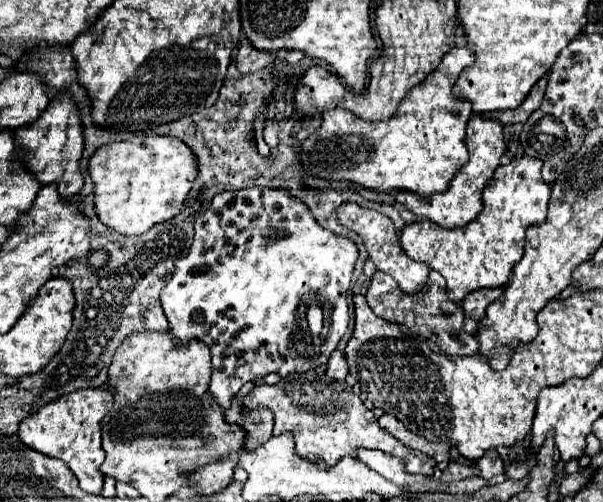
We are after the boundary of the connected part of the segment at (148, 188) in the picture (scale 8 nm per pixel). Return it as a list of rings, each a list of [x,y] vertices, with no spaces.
[[[134,136],[128,142],[98,148],[88,162],[88,172],[94,182],[94,208],[100,222],[118,234],[138,236],[182,210],[198,168],[192,150],[178,138]]]

